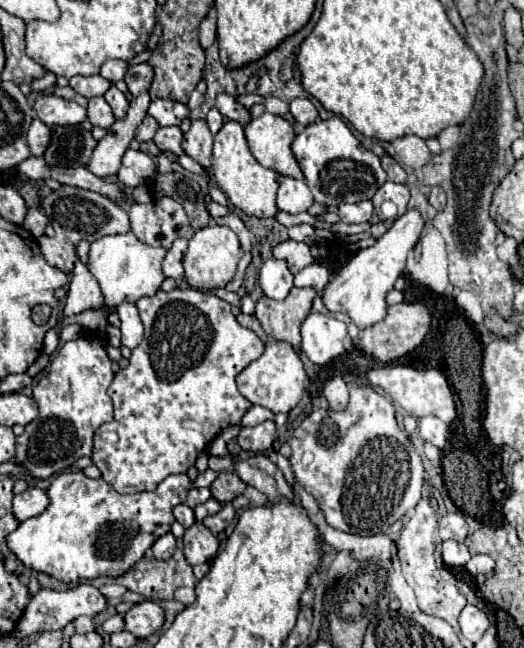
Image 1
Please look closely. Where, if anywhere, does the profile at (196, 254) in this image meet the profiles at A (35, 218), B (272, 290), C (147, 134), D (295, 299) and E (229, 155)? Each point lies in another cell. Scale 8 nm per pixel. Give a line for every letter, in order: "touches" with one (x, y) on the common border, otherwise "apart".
A: apart
B: apart
C: apart
D: apart
E: apart

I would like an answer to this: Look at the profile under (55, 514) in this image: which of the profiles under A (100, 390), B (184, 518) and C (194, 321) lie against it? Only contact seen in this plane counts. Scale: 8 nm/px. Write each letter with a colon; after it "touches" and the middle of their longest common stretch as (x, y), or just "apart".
A: touches (63, 471)
B: touches (174, 507)
C: touches (140, 491)

